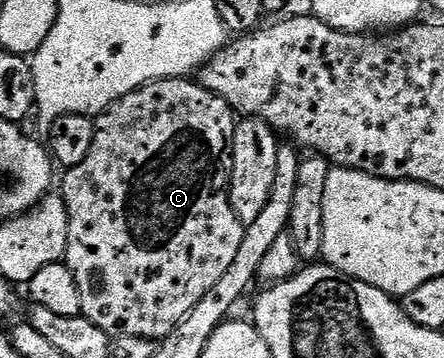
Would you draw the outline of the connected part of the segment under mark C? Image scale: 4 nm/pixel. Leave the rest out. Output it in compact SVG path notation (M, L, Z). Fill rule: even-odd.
M191 78L173 80L155 80L152 84L141 86L125 98L113 102L104 112L94 117L95 133L93 134L93 150L89 150L89 158L81 162L81 166L66 169L63 175L61 195L69 214L69 234L67 235L67 254L65 263L69 271L77 278L77 286L81 290L83 310L81 315L93 322L100 330L112 338L128 336L129 338L145 338L152 342L162 341L164 336L173 334L185 318L221 282L225 270L233 266L233 258L237 258L237 249L241 246L241 238L245 226L237 218L231 205L231 143L235 137L237 113L231 109L217 94L205 90L203 85Z

